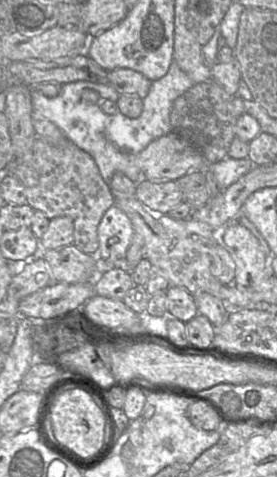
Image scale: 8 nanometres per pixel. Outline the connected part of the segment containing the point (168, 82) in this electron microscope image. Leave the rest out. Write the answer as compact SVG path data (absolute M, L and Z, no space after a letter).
M174 60L167 73L160 79L152 81L151 87L143 98L143 110L138 118L128 118L122 113L105 114L99 105L81 100L84 89L96 91L100 98L117 101L119 93L109 83L76 81L62 85L56 97L48 97L37 89L30 89L32 106L35 113L53 122L66 137L81 150L88 153L96 163L100 175L107 185L111 185L114 172L121 171L134 183L142 180L142 172L136 166L136 156L150 142L172 132L170 111L174 101L190 89L195 83L181 70Z

